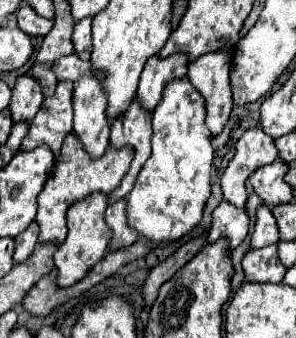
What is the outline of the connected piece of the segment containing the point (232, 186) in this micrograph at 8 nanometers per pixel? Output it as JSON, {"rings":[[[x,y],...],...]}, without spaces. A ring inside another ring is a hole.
{"rings":[[[232,162],[220,176],[222,196],[226,202],[230,202],[236,208],[242,208],[246,204],[246,178],[248,176],[250,176],[250,170]]]}

